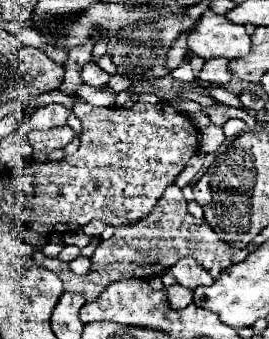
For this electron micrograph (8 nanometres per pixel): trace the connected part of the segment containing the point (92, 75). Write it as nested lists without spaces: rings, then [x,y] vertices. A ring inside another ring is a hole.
[[[87,62],[87,64],[85,64],[85,68],[83,68],[83,72],[81,72],[81,78],[83,78],[85,84],[89,84],[89,86],[93,86],[93,88],[103,88],[103,86],[107,86],[107,82],[109,82],[109,74],[103,72],[103,70],[101,70],[97,64],[93,64],[93,62]]]

